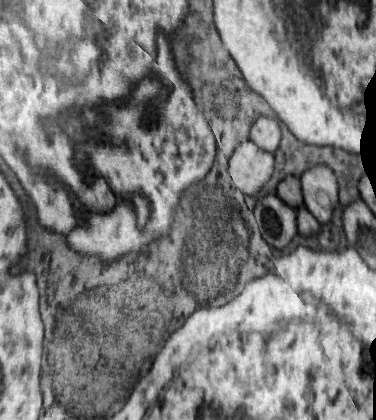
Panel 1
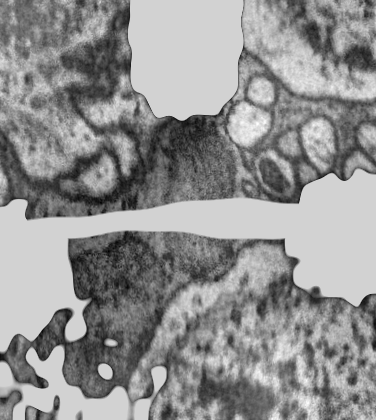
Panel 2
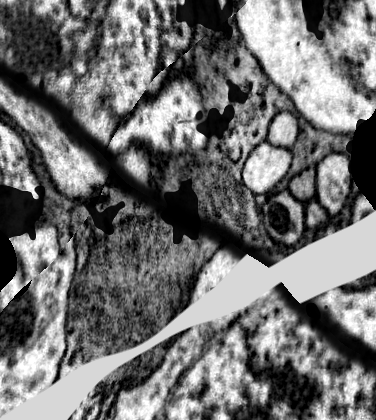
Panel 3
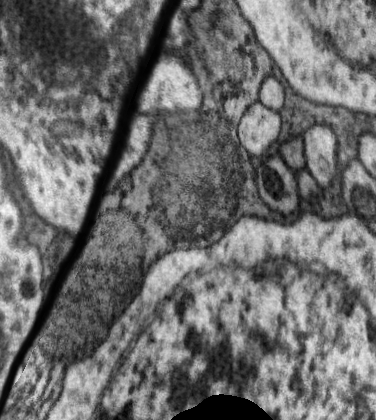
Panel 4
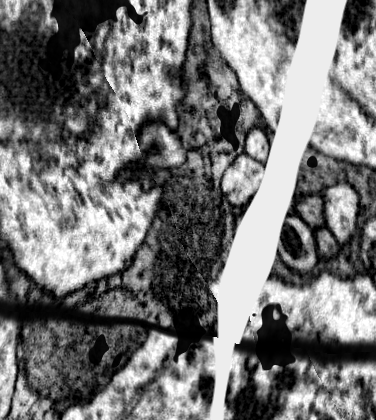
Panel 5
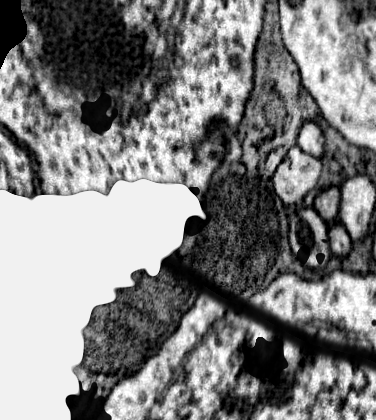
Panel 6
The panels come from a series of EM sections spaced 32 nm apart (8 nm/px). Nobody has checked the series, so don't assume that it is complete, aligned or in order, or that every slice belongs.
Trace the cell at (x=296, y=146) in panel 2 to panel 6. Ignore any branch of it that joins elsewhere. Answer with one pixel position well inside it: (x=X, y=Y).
(x=328, y=203)

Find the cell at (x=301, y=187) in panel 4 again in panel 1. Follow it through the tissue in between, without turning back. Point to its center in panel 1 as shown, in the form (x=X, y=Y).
(x=309, y=226)

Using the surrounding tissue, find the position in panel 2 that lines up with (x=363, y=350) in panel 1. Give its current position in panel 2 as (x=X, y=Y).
(x=375, y=321)

